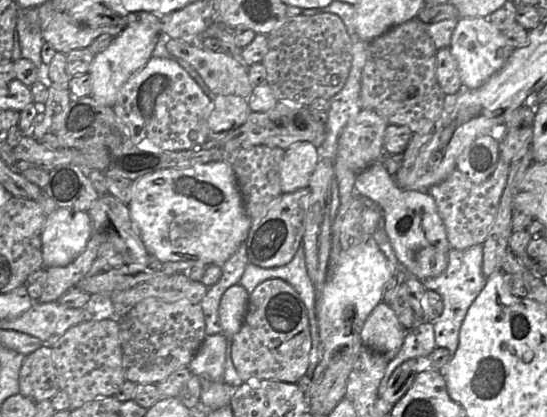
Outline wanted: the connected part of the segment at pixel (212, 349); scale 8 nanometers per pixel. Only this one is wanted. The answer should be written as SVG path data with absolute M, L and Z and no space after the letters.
M224 334L206 336L188 365L192 375L208 376L213 382L224 382L227 338Z

